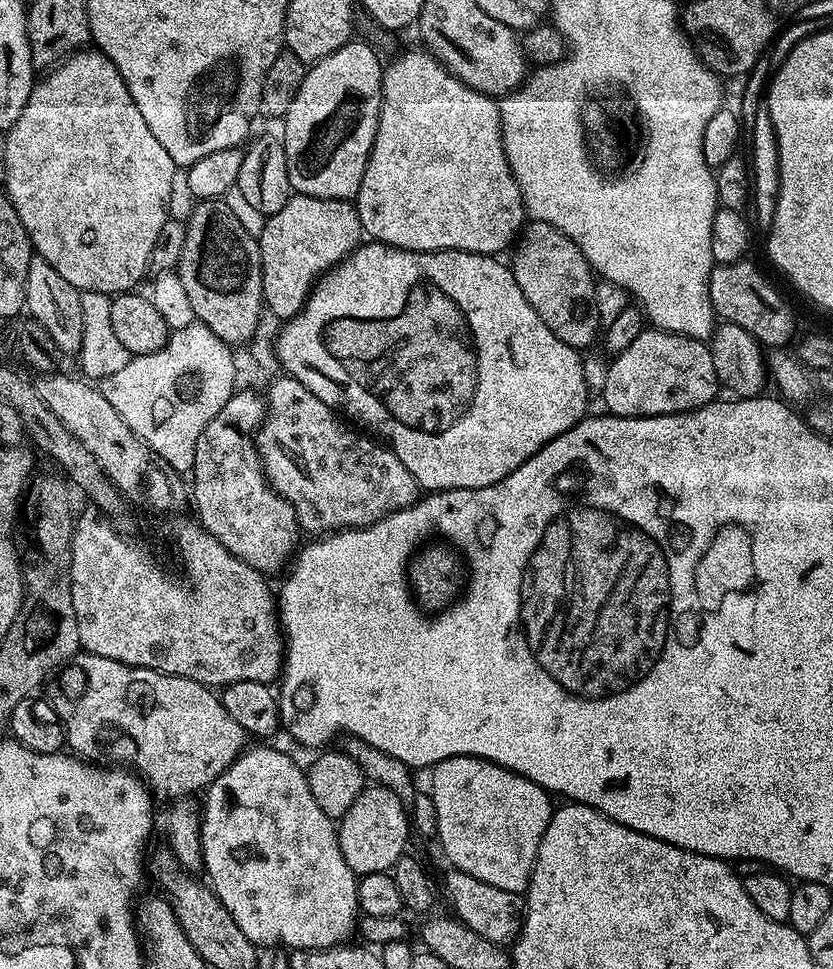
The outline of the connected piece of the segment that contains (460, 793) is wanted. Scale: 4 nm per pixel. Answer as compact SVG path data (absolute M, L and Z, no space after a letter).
M477 756L446 758L431 769L430 775L430 795L434 810L438 810L436 836L438 841L440 840L441 850L448 855L448 860L452 863L449 865L455 871L478 878L478 882L490 882L490 886L498 886L498 890L523 893L536 864L542 834L546 834L546 826L554 811L550 793L542 786L530 782L530 778L519 776L517 772Z

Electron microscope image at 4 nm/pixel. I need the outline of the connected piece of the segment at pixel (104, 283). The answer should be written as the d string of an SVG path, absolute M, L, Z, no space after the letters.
M81 50L60 61L51 70L45 71L44 76L35 81L32 93L22 106L22 114L18 114L18 122L7 129L4 140L4 184L3 191L8 194L8 201L14 206L22 226L26 230L28 240L32 243L35 255L41 256L70 286L79 288L81 292L98 291L107 294L131 292L143 278L144 272L149 271L150 254L154 250L154 241L158 238L158 230L170 219L168 203L172 200L172 183L176 180L178 165L172 161L170 154L158 143L158 138L150 134L150 126L146 126L138 106L134 106L134 98L130 98L130 90L126 90L126 82L122 82L122 74L118 74L118 66L110 62L98 50Z

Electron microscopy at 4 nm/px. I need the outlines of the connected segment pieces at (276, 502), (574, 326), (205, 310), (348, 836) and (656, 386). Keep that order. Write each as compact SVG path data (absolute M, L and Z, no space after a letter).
M233 391L226 406L198 434L190 473L190 500L196 503L195 519L200 527L218 538L230 554L242 558L242 562L271 574L289 563L301 543L302 529L294 506L270 483L262 467L261 449L254 439L266 415L265 397L240 391Z
M541 220L529 221L524 226L517 246L510 267L522 294L556 338L571 348L584 350L600 328L595 313L596 282L585 256L574 241Z
M223 199L202 200L193 205L192 213L186 216L186 242L182 242L178 265L182 287L190 297L192 315L199 323L210 326L210 330L214 330L214 334L229 346L247 345L256 332L261 312L265 310L259 239L251 236L242 222L234 218L230 206L226 206Z
M374 784L365 787L347 814L341 817L337 840L347 865L361 876L389 871L407 849L408 832L410 836L410 818L404 803L390 789Z
M643 330L634 342L614 356L608 364L606 386L602 399L613 416L669 416L675 412L689 412L701 408L717 399L718 381L715 374L714 358L709 345L703 340L691 340L673 332Z

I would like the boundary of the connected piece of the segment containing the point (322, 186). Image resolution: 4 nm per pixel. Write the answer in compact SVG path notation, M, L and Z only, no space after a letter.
M359 38L349 40L346 46L334 50L334 54L322 58L305 71L302 90L298 90L298 98L294 98L290 110L282 118L286 170L293 193L327 200L351 201L355 198L362 186L362 174L368 165L378 130L383 77L382 60L380 64L375 50Z

